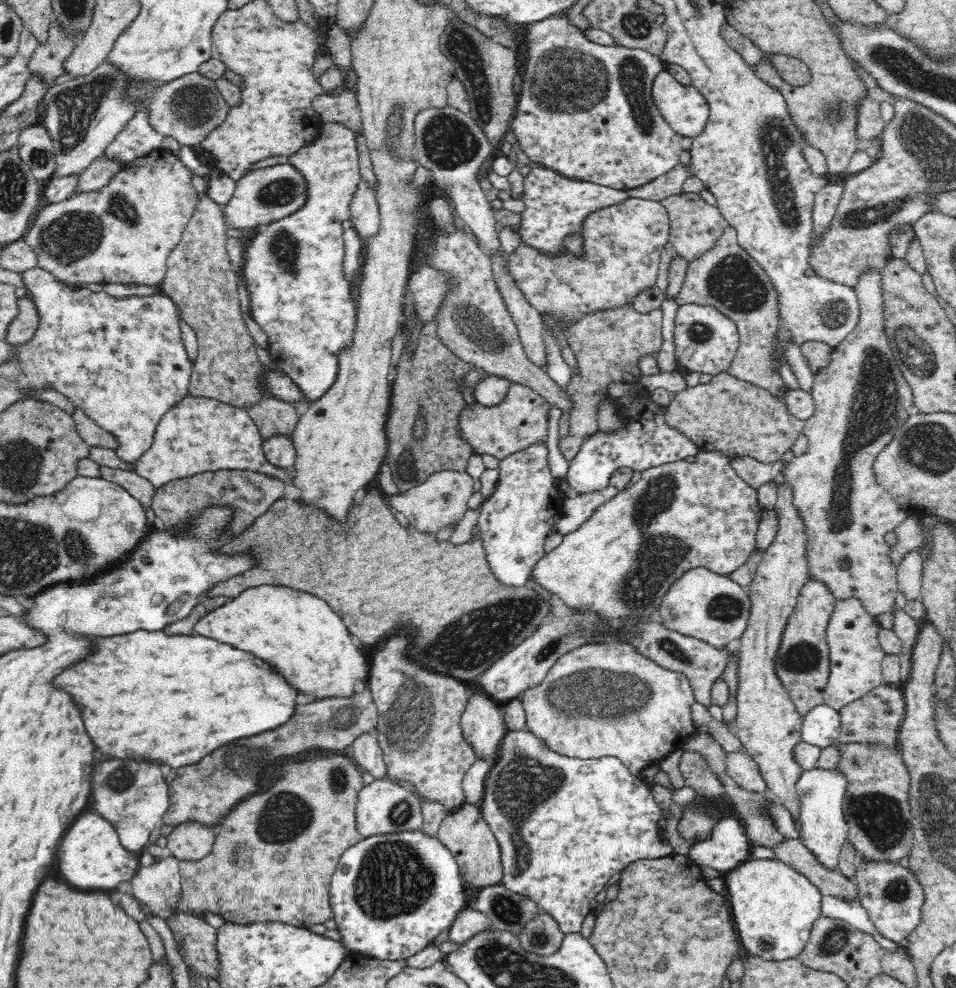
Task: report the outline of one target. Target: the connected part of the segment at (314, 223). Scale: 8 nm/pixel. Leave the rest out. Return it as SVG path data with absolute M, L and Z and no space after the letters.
M336 122L323 125L319 137L315 142L310 147L304 148L288 158L288 162L302 175L302 178L305 178L305 201L298 210L292 211L292 214L267 224L266 228L258 228L258 232L255 235L252 234L248 239L245 239L246 262L244 262L244 278L250 298L249 314L252 320L254 320L267 335L269 354L275 361L277 368L280 368L288 375L288 378L292 380L293 384L296 385L297 389L301 392L301 398L293 403L296 413L301 413L311 402L320 398L335 381L338 360L337 352L341 347L348 345L352 331L354 330L357 302L354 301L355 296L352 296L352 284L350 284L350 280L348 280L346 274L344 274L344 239L342 239L344 228L342 228L342 222L349 219L349 200L356 188L356 183L362 179L362 177L359 173L358 147L356 147L354 133L348 130L344 125Z

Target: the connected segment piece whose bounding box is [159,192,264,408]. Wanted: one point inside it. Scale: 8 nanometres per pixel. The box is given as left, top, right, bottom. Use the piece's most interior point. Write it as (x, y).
(200, 280)

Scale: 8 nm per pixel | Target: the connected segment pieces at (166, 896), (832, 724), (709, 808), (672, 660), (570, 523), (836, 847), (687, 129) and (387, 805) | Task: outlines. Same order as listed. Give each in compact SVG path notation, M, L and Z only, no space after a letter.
M164 856L150 866L139 866L132 883L133 895L155 914L172 913L180 890L180 860Z
M825 702L820 703L803 716L801 740L825 748L838 743L840 730L839 711Z
M696 798L684 804L676 832L684 840L684 844L694 846L697 842L706 840L714 826L727 818L741 820L728 799L724 803L716 803L710 799Z
M654 622L641 623L637 638L626 640L626 642L634 645L636 649L640 650L640 653L648 655L660 666L683 674L693 688L695 700L706 705L707 710L713 705L711 700L712 686L727 672L728 664L731 662L731 651L727 647L712 646L704 641L684 637L666 629L664 625Z
M612 485L605 486L602 490L590 490L584 494L573 494L568 500L558 507L555 513L555 530L562 536L573 532L576 528L592 514L598 506L608 502L610 498L618 494L618 490Z
M812 768L800 776L796 784L800 799L800 836L802 843L816 855L816 858L828 869L836 868L840 851L847 841L848 823L844 816L844 798L847 796L848 775L840 770Z
M666 70L656 74L652 98L666 124L684 138L698 138L708 124L709 104L693 85L677 82Z
M374 779L360 789L356 806L356 824L363 837L375 834L418 830L423 826L421 800L410 787L396 780Z

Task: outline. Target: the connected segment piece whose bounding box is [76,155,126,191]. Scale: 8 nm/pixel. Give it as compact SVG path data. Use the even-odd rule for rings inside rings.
M102 156L94 159L79 175L76 191L91 191L106 186L116 174L124 170L126 164L116 158Z

